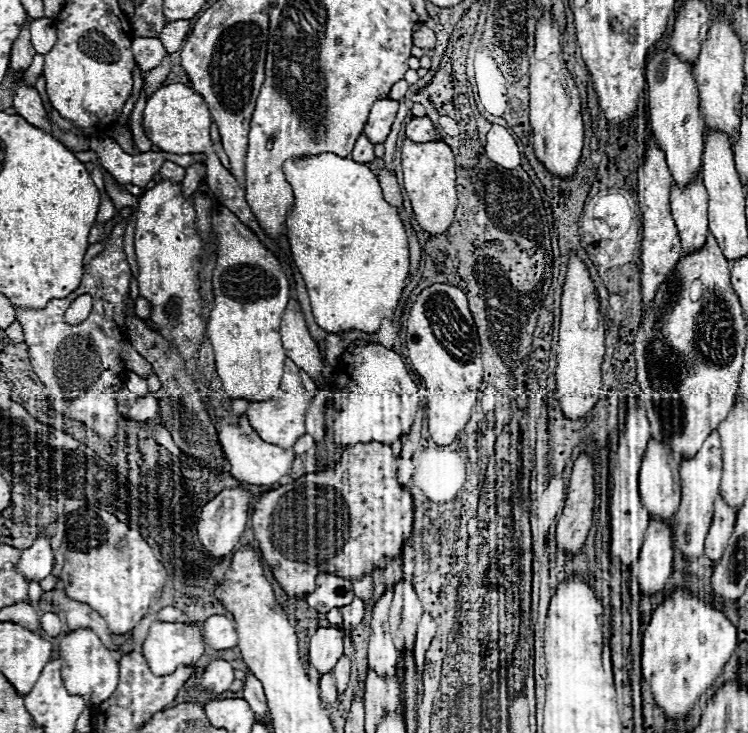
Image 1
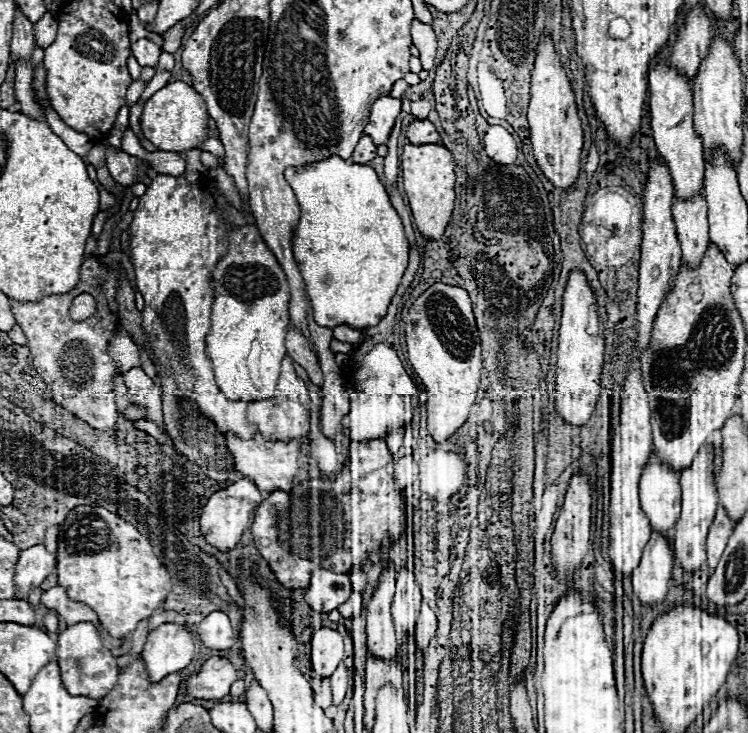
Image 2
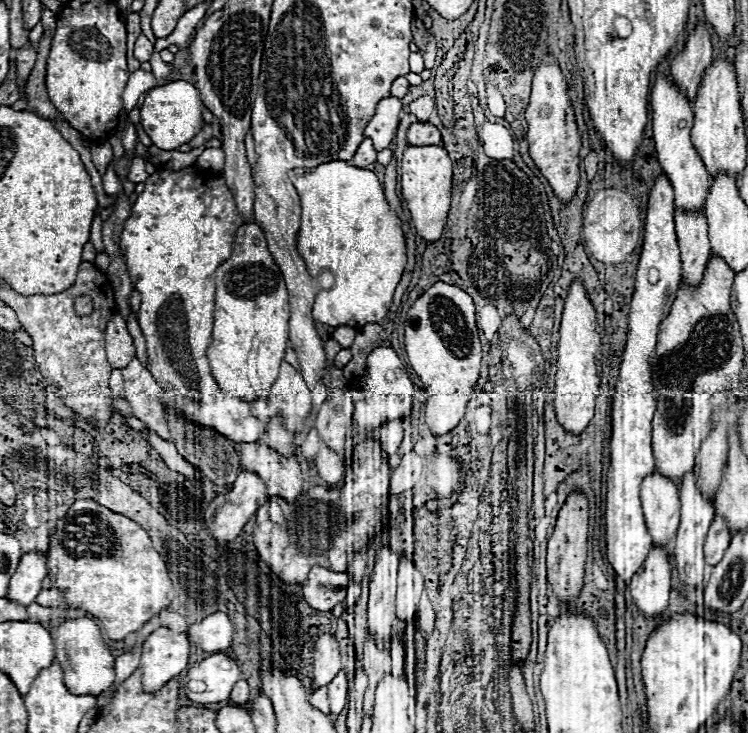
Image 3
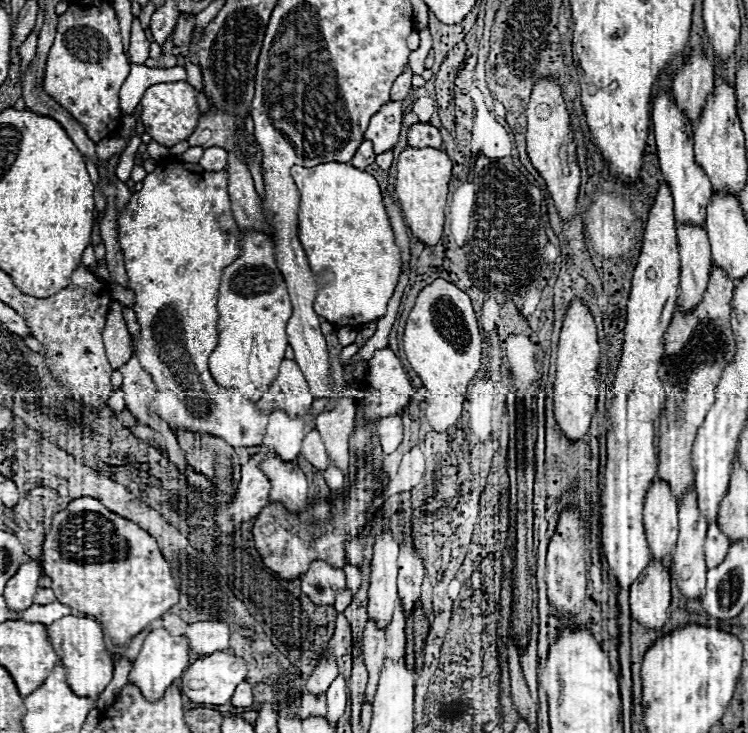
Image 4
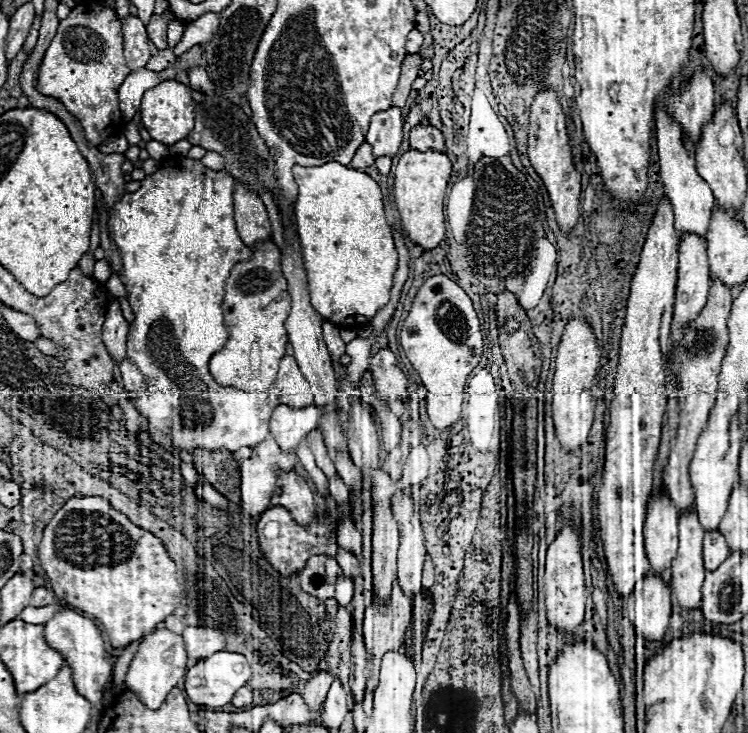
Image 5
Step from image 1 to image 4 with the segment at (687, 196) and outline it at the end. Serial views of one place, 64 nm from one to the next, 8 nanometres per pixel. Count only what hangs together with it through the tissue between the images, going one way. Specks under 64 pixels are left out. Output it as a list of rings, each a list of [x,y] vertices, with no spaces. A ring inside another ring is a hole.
[[[678,224],[678,248],[682,264],[678,304],[684,310],[692,310],[702,300],[712,268],[710,242],[704,226]]]

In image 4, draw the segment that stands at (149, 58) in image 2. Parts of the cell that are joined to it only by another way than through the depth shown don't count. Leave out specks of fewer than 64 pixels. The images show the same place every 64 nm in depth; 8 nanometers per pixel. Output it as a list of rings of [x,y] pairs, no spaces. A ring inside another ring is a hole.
[[[138,20],[132,22],[132,34],[130,34],[130,48],[128,48],[128,56],[132,64],[144,64],[148,60],[148,50],[150,50],[150,42],[140,26]]]

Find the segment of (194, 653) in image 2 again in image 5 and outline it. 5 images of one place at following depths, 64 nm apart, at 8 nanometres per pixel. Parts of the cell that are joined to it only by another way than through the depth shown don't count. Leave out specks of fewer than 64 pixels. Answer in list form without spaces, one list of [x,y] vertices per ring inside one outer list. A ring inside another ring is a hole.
[[[158,628],[152,634],[144,636],[144,640],[140,642],[138,652],[126,674],[126,688],[136,692],[148,708],[156,710],[166,700],[168,692],[184,678],[184,674],[186,674],[186,648],[182,638],[166,628]]]

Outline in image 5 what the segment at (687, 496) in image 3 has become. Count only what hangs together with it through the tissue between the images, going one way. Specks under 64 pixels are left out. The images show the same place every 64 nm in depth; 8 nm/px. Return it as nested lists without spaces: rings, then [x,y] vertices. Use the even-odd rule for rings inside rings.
[[[686,510],[686,514],[680,514],[678,528],[678,556],[672,562],[670,588],[676,590],[680,606],[698,608],[706,572],[702,564],[702,540],[706,530],[698,522],[696,510]]]

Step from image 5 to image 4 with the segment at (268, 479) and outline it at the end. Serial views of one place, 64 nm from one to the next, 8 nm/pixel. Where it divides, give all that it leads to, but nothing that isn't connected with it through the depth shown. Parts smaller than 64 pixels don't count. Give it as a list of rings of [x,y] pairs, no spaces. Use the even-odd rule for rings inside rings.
[[[262,446],[262,450],[242,466],[242,478],[238,482],[236,496],[232,498],[232,502],[216,506],[214,522],[221,534],[232,534],[234,530],[240,528],[242,522],[256,518],[260,510],[268,506],[270,480],[258,468],[266,452],[274,452],[274,450]]]

